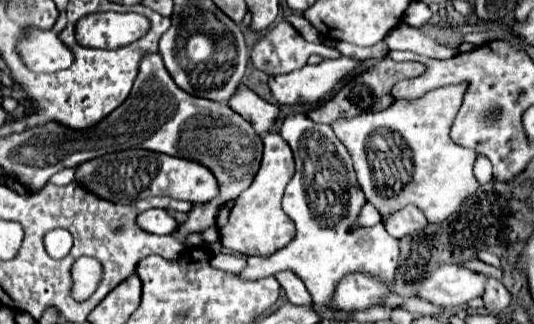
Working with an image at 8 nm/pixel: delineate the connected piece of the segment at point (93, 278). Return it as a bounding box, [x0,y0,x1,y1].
[71,257,103,301]

